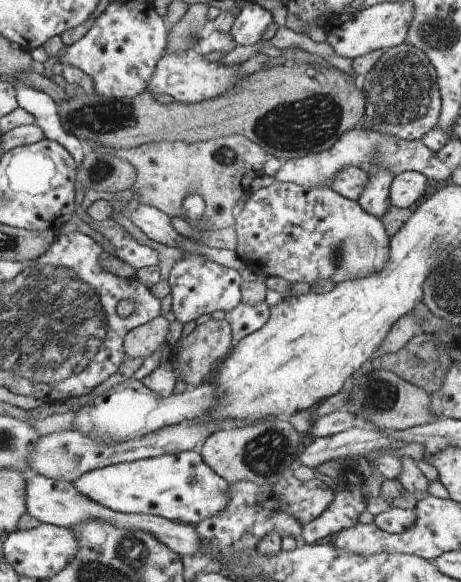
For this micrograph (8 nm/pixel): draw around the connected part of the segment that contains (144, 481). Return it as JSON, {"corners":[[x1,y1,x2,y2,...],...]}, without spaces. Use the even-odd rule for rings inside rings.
{"corners":[[190,450,181,454,166,454,155,458,136,460,130,463,114,464,98,468,81,475,75,482,77,492,91,499,94,503,123,514,150,514,164,519,185,524,197,525,207,517,220,513,231,498,231,485,217,475,205,463,199,450]]}

